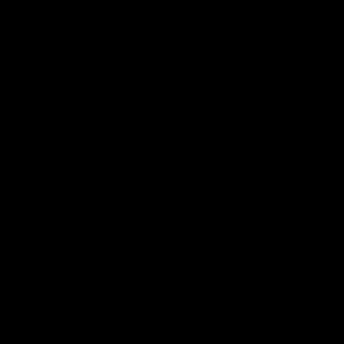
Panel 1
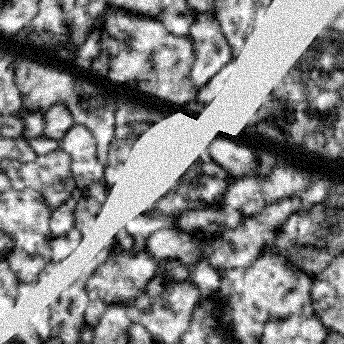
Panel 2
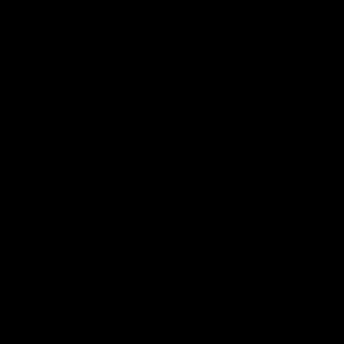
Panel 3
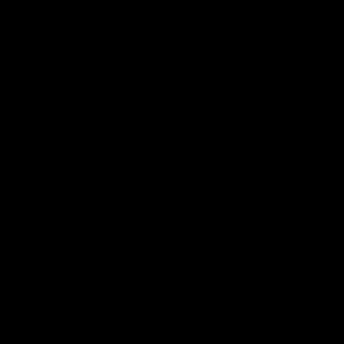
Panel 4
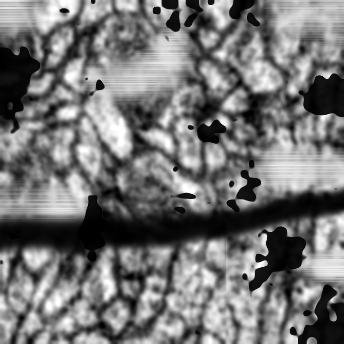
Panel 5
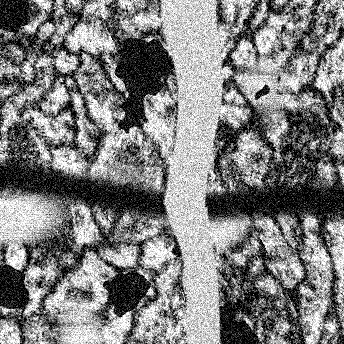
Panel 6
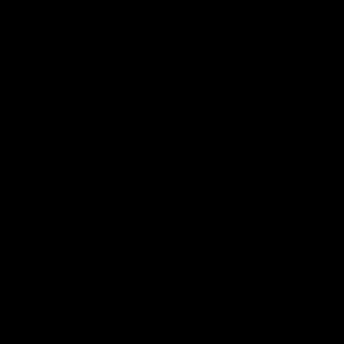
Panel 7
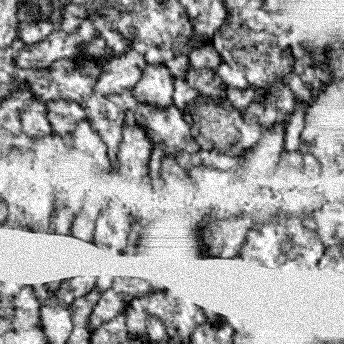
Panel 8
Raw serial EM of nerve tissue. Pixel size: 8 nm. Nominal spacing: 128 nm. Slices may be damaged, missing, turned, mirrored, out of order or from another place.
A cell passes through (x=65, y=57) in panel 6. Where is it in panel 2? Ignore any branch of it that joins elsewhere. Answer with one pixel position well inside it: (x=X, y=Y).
(x=85, y=54)

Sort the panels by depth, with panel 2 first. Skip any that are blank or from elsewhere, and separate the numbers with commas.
2, 8, 5, 6

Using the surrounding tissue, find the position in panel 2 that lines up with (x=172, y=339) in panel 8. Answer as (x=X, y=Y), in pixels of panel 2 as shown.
(x=154, y=318)

